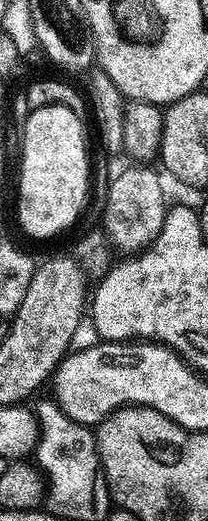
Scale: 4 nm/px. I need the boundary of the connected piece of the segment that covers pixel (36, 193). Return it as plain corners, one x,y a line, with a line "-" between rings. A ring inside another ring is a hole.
43,103
35,107
23,125
23,158
19,161
19,225
31,237
55,237
58,233
65,232
78,219
79,212
87,201
87,176
91,173
91,165
87,162
87,137
83,134
83,121
75,112
69,105

